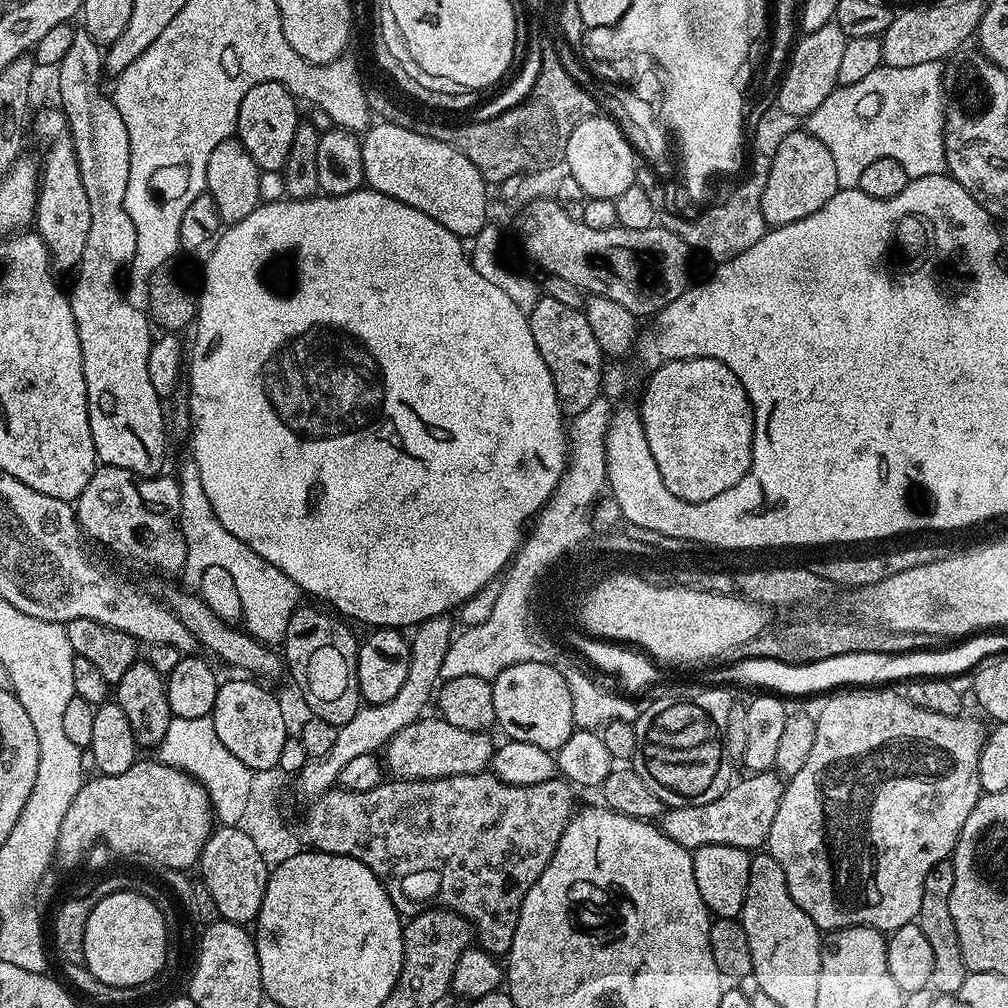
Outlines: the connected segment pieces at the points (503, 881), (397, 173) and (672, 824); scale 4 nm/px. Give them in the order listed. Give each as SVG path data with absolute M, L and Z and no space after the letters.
M488 770L480 772L477 776L451 776L437 780L398 780L392 778L379 784L374 790L362 790L361 792L333 786L329 792L322 794L317 800L311 801L307 805L308 813L304 816L304 834L302 833L302 836L305 841L308 839L312 843L309 845L317 852L325 852L335 856L349 856L362 862L362 866L369 868L378 878L378 882L382 882L390 902L394 902L401 917L411 918L417 916L419 912L427 912L438 901L439 907L457 912L463 920L467 920L472 925L472 931L479 947L486 949L491 956L500 958L507 954L514 942L518 914L522 910L522 902L526 898L530 886L534 886L534 882L538 882L542 870L546 870L554 850L566 830L568 821L574 815L572 792L574 792L573 785L563 778L543 780L537 784L527 784L526 786L514 786L502 782Z
M382 124L363 133L360 149L364 178L372 191L386 194L406 206L414 206L461 238L475 237L482 226L489 223L484 175L466 154L452 145L433 136L418 134L415 128Z
M772 770L748 774L745 777L745 780L737 779L729 784L721 796L714 798L714 802L706 802L702 806L665 807L663 816L658 820L660 831L666 834L666 838L670 838L670 842L678 842L678 846L689 850L695 850L702 846L738 846L749 850L763 849L768 842L770 826L774 823L774 814L778 814L778 806L782 802L785 781Z

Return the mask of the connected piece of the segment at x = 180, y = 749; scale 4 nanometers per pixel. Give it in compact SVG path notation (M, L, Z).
M211 716L206 718L173 718L158 747L160 763L177 768L194 777L204 787L208 801L212 803L212 815L221 825L234 826L249 801L252 769L246 767L222 742L214 730Z

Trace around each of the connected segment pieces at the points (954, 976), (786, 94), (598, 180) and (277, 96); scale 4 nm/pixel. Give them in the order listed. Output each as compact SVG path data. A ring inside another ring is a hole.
M951 859L940 860L934 866L930 866L930 874L926 874L926 882L922 882L922 906L918 906L918 914L914 921L922 930L922 934L926 934L926 938L929 940L931 950L934 954L934 970L930 970L930 986L937 994L942 996L955 996L958 990L962 990L962 982L966 982L969 973L966 962L962 958L962 942L958 942L958 930L954 930L954 918L950 918L950 890L954 890L954 866Z
M835 22L821 26L813 32L804 32L795 41L789 55L778 84L780 93L774 98L775 103L797 118L807 118L811 112L818 110L818 106L822 106L822 102L826 102L826 98L838 86L838 69L847 41L848 37Z
M607 114L591 116L574 126L570 142L566 142L563 160L570 164L570 176L574 182L578 182L578 186L582 186L585 197L589 200L616 200L618 194L630 190L630 186L638 180L638 153L624 136L624 131Z
M262 82L248 91L246 98L242 98L242 106L236 119L235 135L250 154L250 158L254 158L261 173L279 172L283 169L290 153L295 128L302 121L299 115L296 116L296 107L298 107L296 97L291 96L278 82Z

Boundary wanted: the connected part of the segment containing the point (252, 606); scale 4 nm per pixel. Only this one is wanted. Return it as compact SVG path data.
M186 460L177 475L180 488L180 508L178 527L186 542L185 564L180 572L181 587L185 591L199 591L202 575L211 567L221 567L234 578L234 586L238 589L238 599L242 602L242 627L248 635L269 646L283 645L286 626L290 618L301 607L302 593L297 584L278 566L270 566L266 558L258 558L246 542L234 538L214 514L210 500L202 487L198 466Z

